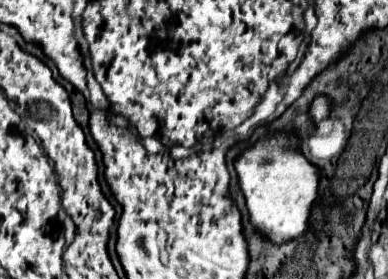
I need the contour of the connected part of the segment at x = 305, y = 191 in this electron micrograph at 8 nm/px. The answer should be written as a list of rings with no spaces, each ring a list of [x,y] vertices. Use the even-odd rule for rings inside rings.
[[[295,133],[267,135],[235,161],[251,223],[275,245],[297,239],[309,229],[309,209],[317,199],[317,169],[297,151],[297,143]]]

